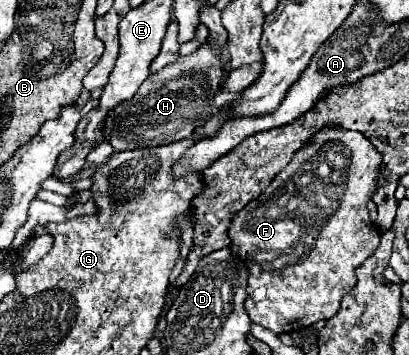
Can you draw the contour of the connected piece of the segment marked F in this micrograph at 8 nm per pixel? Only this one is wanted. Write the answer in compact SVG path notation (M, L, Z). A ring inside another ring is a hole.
M325 125L305 143L291 161L273 177L269 187L239 213L229 225L231 253L241 259L249 271L245 311L253 323L273 333L295 333L321 319L331 319L345 293L355 287L355 269L377 249L381 233L369 219L367 203L379 187L381 153L359 131ZM311 179L321 179L323 189L333 189L333 207L323 207L311 187Z

